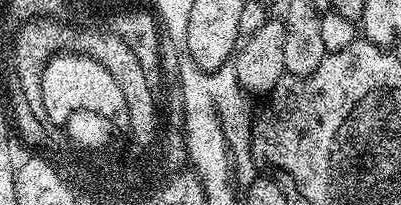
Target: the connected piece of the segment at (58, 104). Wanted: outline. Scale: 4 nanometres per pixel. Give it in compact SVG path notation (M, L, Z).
M62 58L51 63L43 78L43 100L46 107L45 115L63 121L67 113L75 108L87 108L98 111L107 116L114 126L126 126L129 122L127 101L119 83L109 74L102 64L95 63L93 59Z

